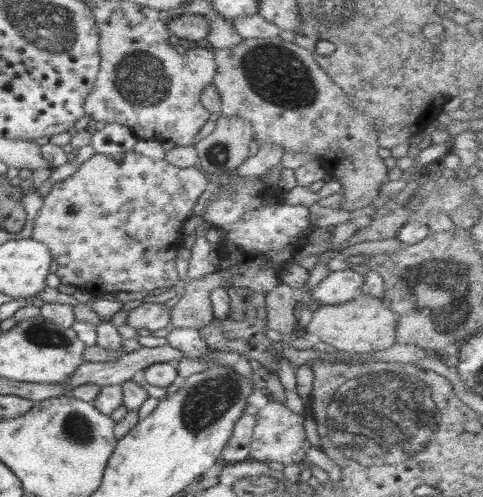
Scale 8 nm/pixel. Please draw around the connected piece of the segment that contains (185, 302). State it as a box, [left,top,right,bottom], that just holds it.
[171,270,232,329]

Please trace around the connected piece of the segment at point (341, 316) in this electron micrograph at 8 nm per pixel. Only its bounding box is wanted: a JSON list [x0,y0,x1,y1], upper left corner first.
[306,294,399,353]

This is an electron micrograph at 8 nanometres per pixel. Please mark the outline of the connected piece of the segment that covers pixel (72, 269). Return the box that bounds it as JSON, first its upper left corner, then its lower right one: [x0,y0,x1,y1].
[32,150,210,295]

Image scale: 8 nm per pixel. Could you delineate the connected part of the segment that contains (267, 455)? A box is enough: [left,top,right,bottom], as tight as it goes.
[250,401,311,466]

